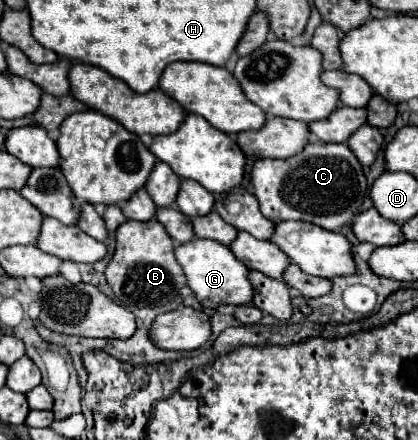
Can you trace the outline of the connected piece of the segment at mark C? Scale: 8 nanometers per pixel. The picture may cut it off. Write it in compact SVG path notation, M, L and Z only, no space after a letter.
M313 142L291 158L257 160L251 172L251 182L263 216L275 224L283 220L301 220L327 230L351 226L351 220L357 216L359 206L367 196L363 166L355 160L355 154L347 144Z

